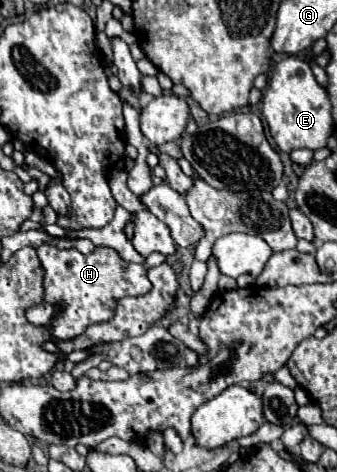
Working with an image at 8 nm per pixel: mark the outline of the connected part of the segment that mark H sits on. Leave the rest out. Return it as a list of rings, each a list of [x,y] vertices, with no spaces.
[[[43,244],[37,248],[37,256],[45,270],[45,296],[41,304],[29,306],[25,316],[33,326],[49,328],[51,336],[57,340],[75,340],[85,328],[109,322],[115,316],[115,306],[121,298],[143,296],[151,290],[147,266],[125,262],[113,248],[107,246],[97,246],[91,254],[81,254],[75,248]]]

